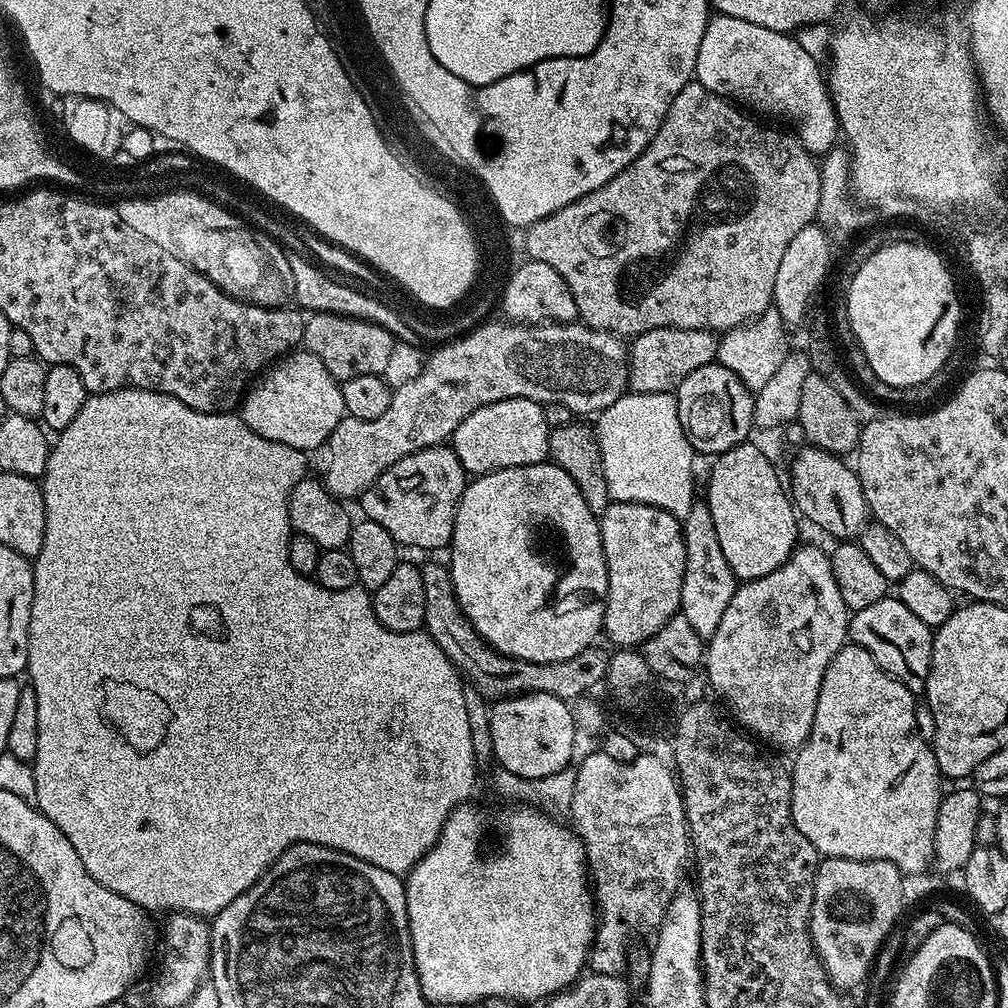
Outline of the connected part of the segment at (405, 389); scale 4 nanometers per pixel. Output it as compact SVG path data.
M489 322L481 323L479 326L472 328L471 331L465 331L459 338L441 343L439 347L437 347L440 349L438 349L432 357L429 355L427 359L423 361L423 368L421 373L418 374L418 378L393 391L390 410L386 410L386 414L382 414L382 418L359 420L353 416L345 415L344 420L338 422L334 434L328 439L326 445L326 451L328 451L328 469L325 470L324 476L322 475L322 483L328 487L332 496L341 502L348 502L351 496L352 499L360 497L387 468L394 466L394 462L406 458L406 454L414 454L423 448L435 448L443 445L445 441L454 434L454 430L458 430L462 418L474 414L474 410L478 410L483 404L493 404L499 400L509 400L510 398L526 398L527 400L533 400L536 404L543 405L562 402L562 406L570 406L570 410L574 414L580 414L580 412L599 414L603 412L605 408L611 406L612 403L618 401L620 396L629 391L628 353L630 348L621 337L614 335L613 332L599 332L583 322L573 322L571 324L557 324L555 322L546 324L513 324L511 322L503 322L504 324L488 323Z

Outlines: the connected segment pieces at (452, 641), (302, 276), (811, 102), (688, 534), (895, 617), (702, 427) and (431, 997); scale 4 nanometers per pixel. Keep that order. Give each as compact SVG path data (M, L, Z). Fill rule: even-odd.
M421 563L419 570L426 593L424 628L428 636L438 642L442 654L450 658L456 671L466 677L467 683L476 688L485 701L495 702L505 700L508 696L524 696L530 691L576 702L587 697L591 693L588 691L599 680L601 683L607 677L609 653L603 652L600 646L582 650L582 654L574 654L574 658L566 658L562 662L526 662L522 658L504 656L498 649L490 647L466 618L456 597L456 591L452 588L449 569L445 565L443 568L440 564Z
M292 250L287 253L288 261L292 267L292 282L294 285L294 300L301 309L313 312L329 312L330 314L342 314L350 318L358 318L366 322L374 322L378 326L382 326L389 334L396 337L397 341L402 343L410 343L419 345L421 338L402 320L390 305L380 299L379 296L368 290L359 292L356 288L351 288L348 284L339 284L336 280L331 280L327 276L327 271L321 270L315 263L307 264L299 251ZM322 271L322 272L319 272Z
M716 14L709 19L706 34L702 34L694 80L695 83L706 86L706 90L723 96L725 100L733 101L745 109L753 108L748 109L753 113L761 112L756 113L761 117L777 116L780 120L789 120L796 127L795 135L807 152L827 154L833 151L835 144L832 143L835 142L836 136L838 140L838 121L825 73L822 68L820 72L820 68L821 65L802 50L795 35L770 30L766 26L754 26L754 22L746 22L746 18L730 18Z
M696 502L682 518L684 545L686 546L686 570L682 578L682 598L679 615L693 627L701 638L710 638L734 598L738 581L726 554L722 554L722 545L718 543L718 533L714 530L714 518L710 518L707 503Z
M885 594L871 606L862 606L862 610L852 612L848 621L848 634L851 643L862 646L862 650L866 650L886 674L902 682L902 686L914 694L923 693L926 678L930 674L934 632L895 595Z
M718 362L698 366L675 390L678 418L686 438L697 453L705 452L708 458L715 458L720 453L734 446L745 443L754 432L752 415L755 412L754 394L734 374Z
M465 802L446 818L442 826L442 834L436 839L436 845L407 873L404 880L406 892L406 910L408 911L408 925L412 939L412 953L414 966L418 974L418 982L422 994L428 999L429 1005L436 1004L461 1004L467 1006L472 996L488 996L489 998L513 998L523 996L530 1002L538 1001L538 994L554 988L571 987L585 971L588 962L588 953L592 950L592 942L596 939L596 926L598 923L598 909L590 887L588 862L584 859L584 847L579 837L571 827L559 824L558 819L538 808L529 806L517 807L517 812L508 816L504 824L504 841L500 844L500 852L493 854L489 860L480 860L480 843L484 840L484 816L476 808L471 808L471 803Z

